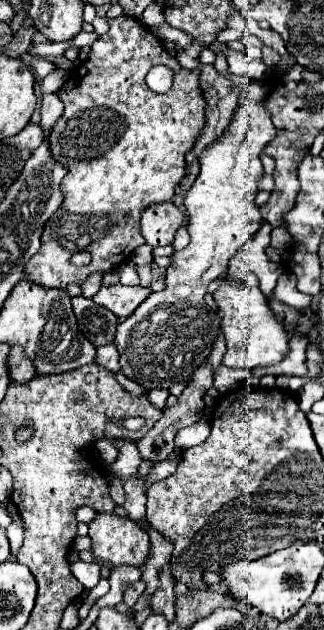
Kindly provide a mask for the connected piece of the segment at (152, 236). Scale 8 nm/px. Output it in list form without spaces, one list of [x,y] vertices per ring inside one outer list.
[[[158,202],[144,208],[140,218],[142,236],[150,246],[168,246],[174,242],[176,230],[184,224],[184,214],[172,202]]]

